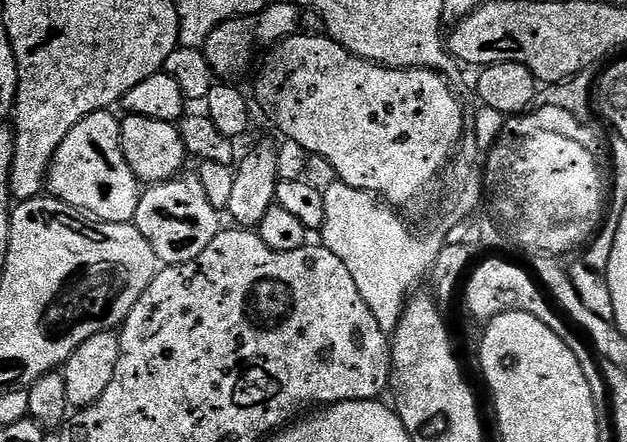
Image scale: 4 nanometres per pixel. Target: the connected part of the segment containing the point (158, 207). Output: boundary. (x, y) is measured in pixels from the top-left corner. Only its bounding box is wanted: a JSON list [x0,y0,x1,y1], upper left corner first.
[134,174,222,266]

